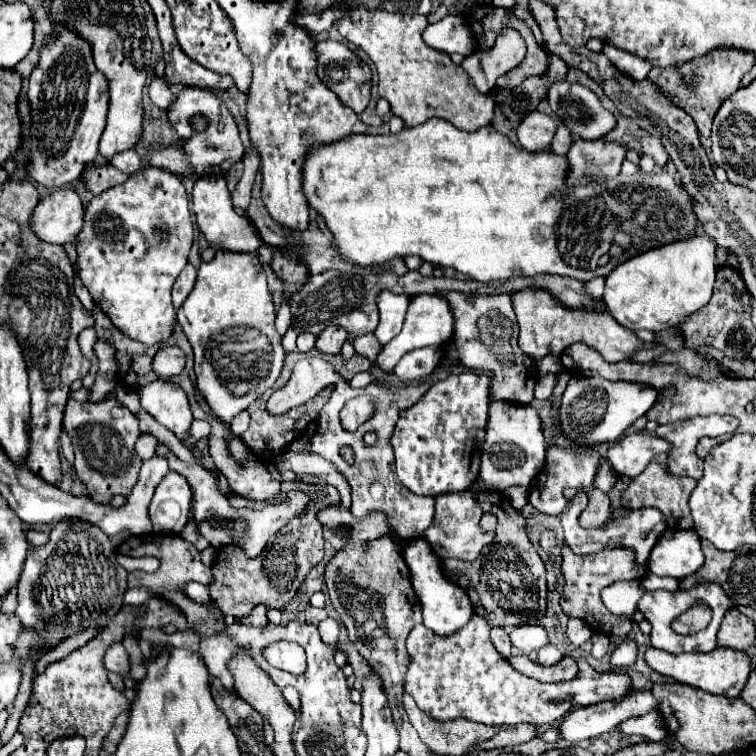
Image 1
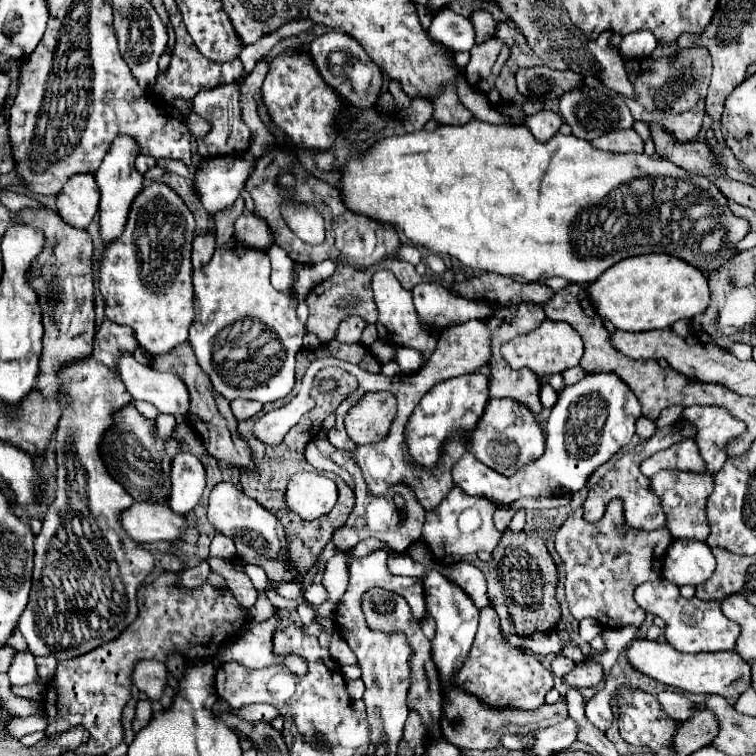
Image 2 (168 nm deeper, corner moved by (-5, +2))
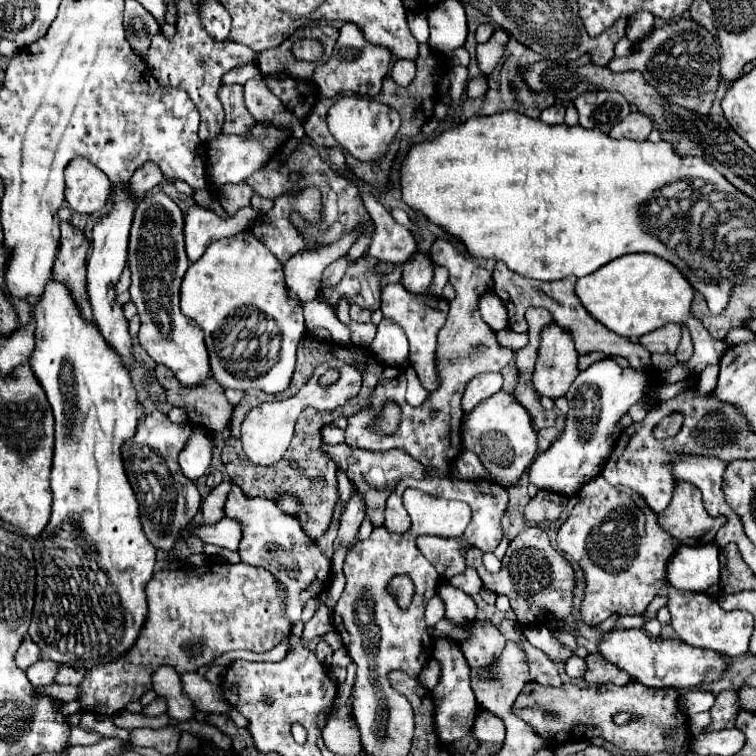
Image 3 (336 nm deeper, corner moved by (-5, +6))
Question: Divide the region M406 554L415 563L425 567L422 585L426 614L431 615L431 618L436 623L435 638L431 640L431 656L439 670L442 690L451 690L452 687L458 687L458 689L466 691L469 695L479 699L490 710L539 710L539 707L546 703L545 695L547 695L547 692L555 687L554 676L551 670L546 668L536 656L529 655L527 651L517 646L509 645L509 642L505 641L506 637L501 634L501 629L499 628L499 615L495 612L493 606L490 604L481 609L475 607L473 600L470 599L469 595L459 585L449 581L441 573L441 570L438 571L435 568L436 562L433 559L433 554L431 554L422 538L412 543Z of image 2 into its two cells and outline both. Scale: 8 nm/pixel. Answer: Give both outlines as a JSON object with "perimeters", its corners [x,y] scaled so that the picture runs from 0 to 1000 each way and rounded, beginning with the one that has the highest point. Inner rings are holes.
{"perimeters":[[[[558,712],[541,722],[537,730],[549,745],[562,750],[562,761],[558,763],[560,787],[562,792],[563,812],[570,813],[575,820],[577,836],[575,844],[570,847],[570,868],[581,886],[581,894],[585,899],[585,913],[598,911],[598,894],[612,878],[618,870],[619,861],[623,860],[627,843],[632,832],[635,806],[628,803],[626,794],[620,787],[598,771],[583,758],[583,754],[575,751],[575,739],[567,729],[565,720]]],[[[649,799],[635,806],[624,857],[608,884],[599,890],[598,907],[634,925],[648,939],[713,939],[722,930],[724,915],[734,909],[733,894],[709,868],[668,848],[660,820]]]]}

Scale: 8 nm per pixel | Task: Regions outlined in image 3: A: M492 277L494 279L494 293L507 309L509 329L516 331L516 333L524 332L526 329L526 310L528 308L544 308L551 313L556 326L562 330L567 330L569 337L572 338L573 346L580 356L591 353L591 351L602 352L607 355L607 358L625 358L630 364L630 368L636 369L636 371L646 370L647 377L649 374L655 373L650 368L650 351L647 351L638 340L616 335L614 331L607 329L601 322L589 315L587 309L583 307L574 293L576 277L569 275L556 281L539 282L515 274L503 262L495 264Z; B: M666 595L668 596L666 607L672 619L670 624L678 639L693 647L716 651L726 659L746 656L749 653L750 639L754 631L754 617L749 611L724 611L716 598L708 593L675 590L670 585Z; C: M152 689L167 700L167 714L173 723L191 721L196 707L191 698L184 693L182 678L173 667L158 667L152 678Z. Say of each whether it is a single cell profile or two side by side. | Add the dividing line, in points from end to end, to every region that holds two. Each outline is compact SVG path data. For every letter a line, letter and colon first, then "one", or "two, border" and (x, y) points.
A: one
B: one
C: one

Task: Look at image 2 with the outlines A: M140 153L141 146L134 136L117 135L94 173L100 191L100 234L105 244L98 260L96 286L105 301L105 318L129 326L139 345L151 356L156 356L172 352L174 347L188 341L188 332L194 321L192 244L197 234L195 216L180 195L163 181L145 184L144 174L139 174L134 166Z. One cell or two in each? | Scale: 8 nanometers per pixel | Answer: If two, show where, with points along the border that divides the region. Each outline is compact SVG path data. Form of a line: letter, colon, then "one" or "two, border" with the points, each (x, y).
A: two, border (145, 185), (130, 202), (120, 235), (105, 244)

